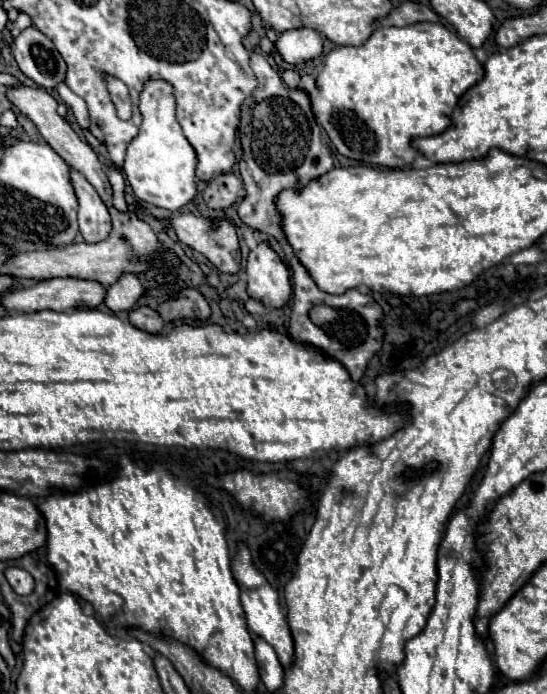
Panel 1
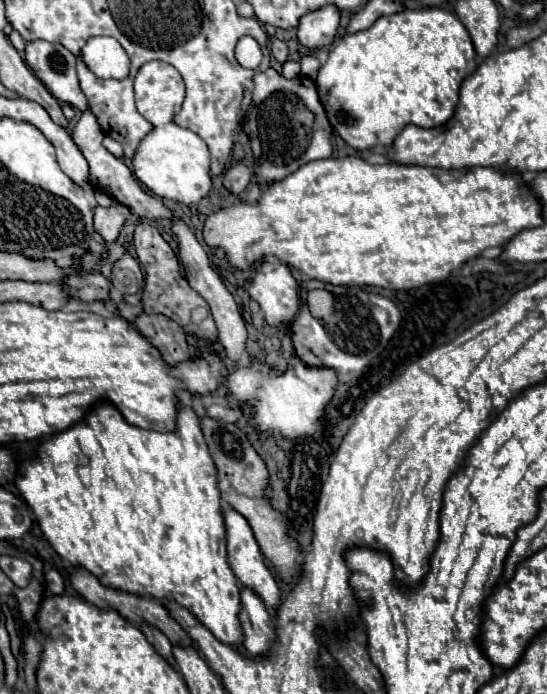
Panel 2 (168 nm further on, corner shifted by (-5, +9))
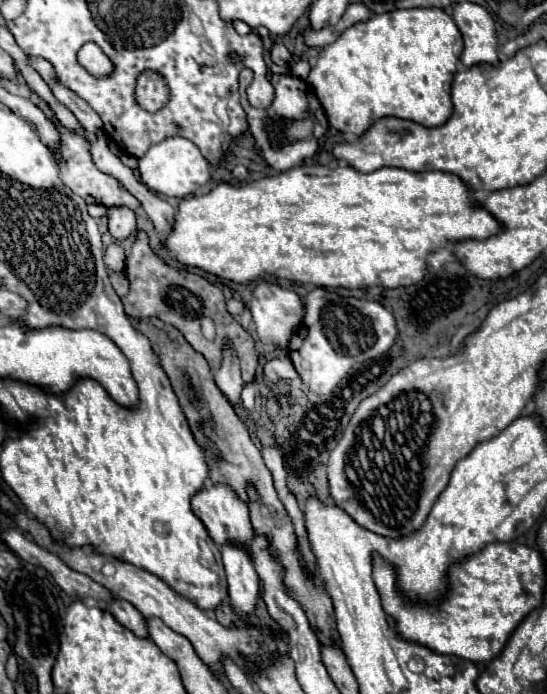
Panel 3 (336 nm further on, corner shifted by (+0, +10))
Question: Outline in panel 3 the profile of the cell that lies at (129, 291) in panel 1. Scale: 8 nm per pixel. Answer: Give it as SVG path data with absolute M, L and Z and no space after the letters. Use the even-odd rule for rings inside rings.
M110 272L110 282L112 282L112 286L114 286L114 290L116 290L116 294L120 298L124 298L128 294L128 278L126 278L126 272L120 272L120 274Z

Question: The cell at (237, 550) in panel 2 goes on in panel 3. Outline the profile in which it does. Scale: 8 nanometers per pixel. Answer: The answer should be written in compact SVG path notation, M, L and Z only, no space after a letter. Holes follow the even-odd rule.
M206 484L206 486L202 486L192 496L190 506L192 506L192 512L206 526L210 538L216 544L236 542L236 544L250 546L250 540L252 540L252 524L250 524L250 516L248 516L248 506L246 506L246 502L228 484L210 484L210 486Z

